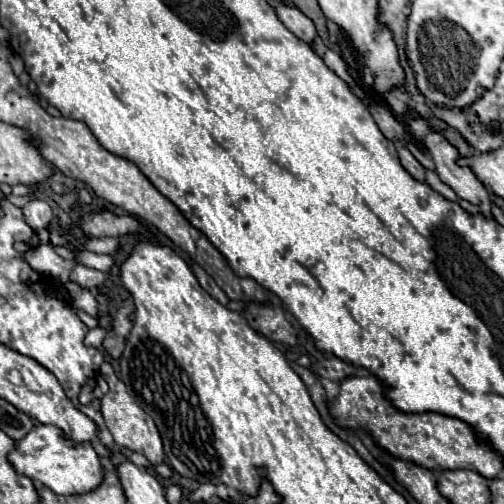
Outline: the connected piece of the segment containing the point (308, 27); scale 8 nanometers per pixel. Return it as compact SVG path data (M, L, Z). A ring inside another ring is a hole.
M279 2L275 6L275 12L277 12L279 20L285 24L285 28L291 30L297 38L301 38L301 40L305 40L309 44L313 42L313 38L315 38L315 26L313 26L313 22L301 10L291 8L289 4Z

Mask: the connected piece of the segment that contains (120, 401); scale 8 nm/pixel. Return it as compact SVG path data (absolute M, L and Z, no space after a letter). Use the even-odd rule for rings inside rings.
M105 360L101 364L101 374L103 374L103 378L109 384L109 394L105 394L101 398L101 412L103 412L105 424L107 424L109 432L113 434L115 442L119 446L125 446L129 450L135 450L135 452L143 454L151 464L163 462L163 456L165 456L163 454L163 444L161 444L161 436L159 436L159 430L157 430L153 418L147 412L143 412L141 406L129 396L125 384L117 378L117 374L115 374L115 370L113 370L113 366L111 366L109 360Z

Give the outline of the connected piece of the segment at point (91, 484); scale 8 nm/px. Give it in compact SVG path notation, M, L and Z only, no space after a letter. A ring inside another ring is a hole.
M35 426L23 440L17 442L17 448L9 454L11 464L19 474L29 476L35 482L51 488L55 494L87 494L87 490L95 490L99 482L103 482L103 464L99 462L99 454L91 442L67 442L55 426Z

